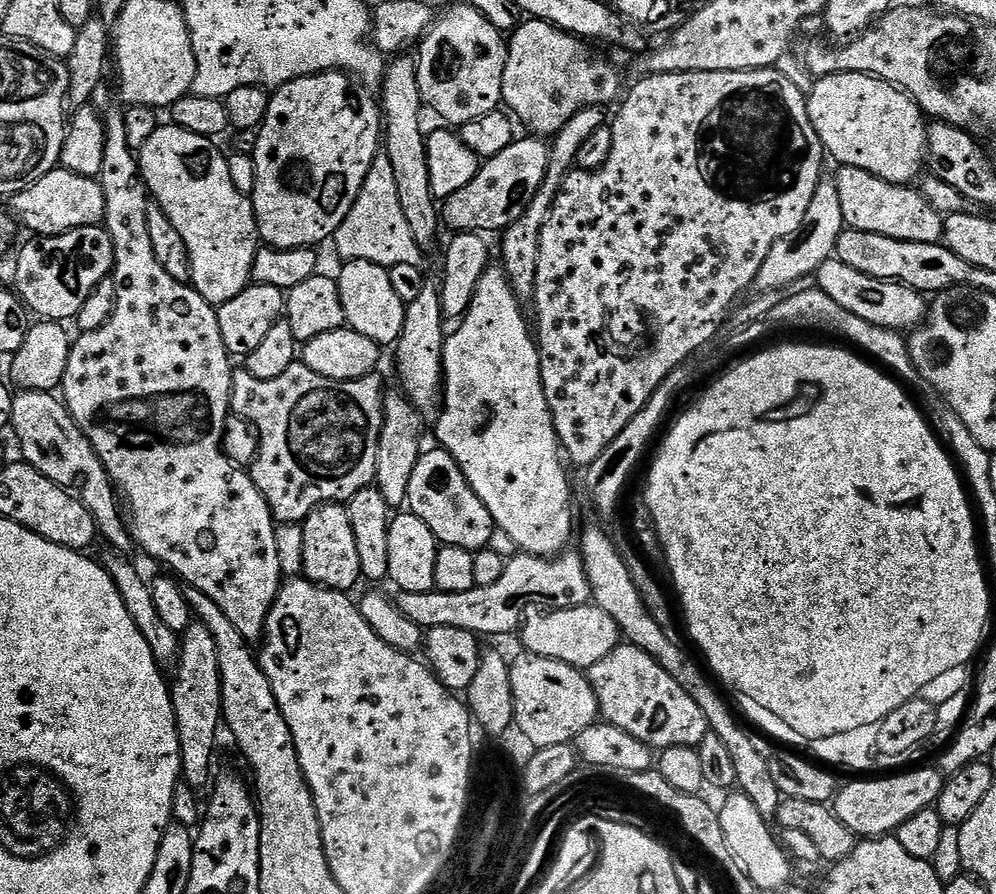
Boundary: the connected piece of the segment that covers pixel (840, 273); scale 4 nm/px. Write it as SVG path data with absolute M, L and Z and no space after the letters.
M835 258L822 262L816 271L814 284L850 314L856 314L880 327L911 330L927 317L930 307L925 293L916 292L910 286L893 280L870 278L870 274L862 274L862 270L854 270L846 266L846 262Z

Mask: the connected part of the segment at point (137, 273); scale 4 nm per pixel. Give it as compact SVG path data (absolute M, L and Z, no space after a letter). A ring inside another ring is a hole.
M112 102L109 108L102 112L104 133L106 134L106 151L104 157L102 157L102 170L98 177L102 186L102 194L106 198L103 227L108 229L110 238L114 242L116 305L110 314L110 318L101 328L93 332L80 332L73 339L70 358L66 362L62 399L73 416L74 422L81 428L82 434L93 444L98 458L103 462L109 478L115 484L117 493L122 497L123 503L128 503L126 512L128 516L129 514L132 515L132 520L130 518L130 531L133 541L139 547L140 544L144 547L146 555L161 560L168 568L173 568L173 570L168 570L175 573L187 587L198 589L202 594L206 594L206 598L210 598L210 602L215 602L222 609L222 614L226 614L226 618L230 618L231 624L238 629L238 634L242 634L242 638L246 638L250 642L256 642L263 637L264 620L270 614L276 596L280 593L282 587L282 573L278 562L278 545L274 543L277 521L272 519L270 506L266 502L266 498L262 498L262 494L256 483L252 481L251 475L241 465L235 464L223 450L224 427L232 407L233 361L222 342L222 330L218 330L216 308L204 301L196 293L191 283L170 278L170 274L166 274L166 270L162 270L158 257L154 255L154 246L150 243L150 230L146 227L146 214L150 207L150 193L144 177L140 174L140 161L137 153L130 146L130 142L126 142L124 110L125 105L123 103Z

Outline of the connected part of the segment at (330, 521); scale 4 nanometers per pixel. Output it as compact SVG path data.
M340 502L323 504L315 508L302 523L303 579L336 592L351 593L352 587L361 583L362 577L358 566L358 545L354 539L354 529L350 526L347 507Z

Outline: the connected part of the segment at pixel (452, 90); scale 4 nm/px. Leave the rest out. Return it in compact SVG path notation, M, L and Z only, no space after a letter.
M463 2L450 9L444 20L437 19L418 51L416 69L420 93L425 105L444 119L441 121L459 126L501 107L504 98L502 74L506 70L508 45L501 31L470 3Z

